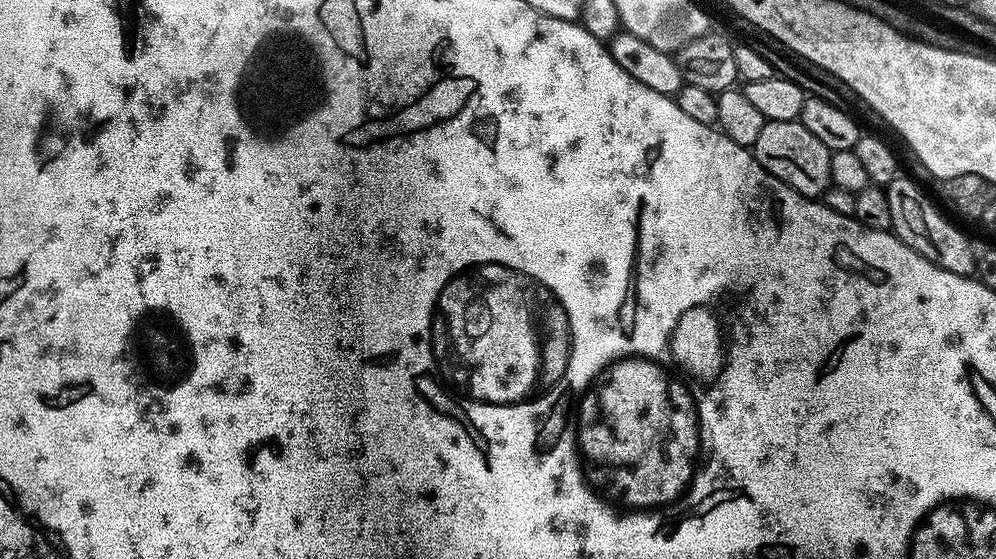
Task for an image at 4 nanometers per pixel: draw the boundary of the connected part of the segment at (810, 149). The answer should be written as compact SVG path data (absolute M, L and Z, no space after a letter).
M765 120L762 126L762 134L758 134L758 142L754 146L754 155L760 165L774 178L786 182L794 190L798 190L803 196L813 198L823 197L832 183L830 174L830 158L832 152L806 126L799 120L790 122L774 122Z

